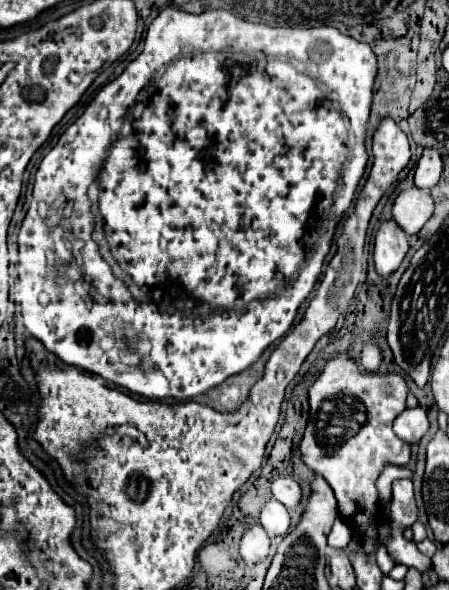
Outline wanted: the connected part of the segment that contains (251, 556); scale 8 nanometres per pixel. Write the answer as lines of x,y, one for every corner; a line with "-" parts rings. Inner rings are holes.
251,525
243,535
239,543
239,553
247,563
263,561
269,553
269,537
261,525

